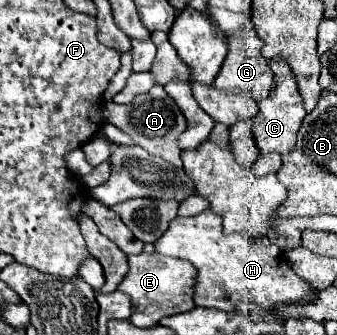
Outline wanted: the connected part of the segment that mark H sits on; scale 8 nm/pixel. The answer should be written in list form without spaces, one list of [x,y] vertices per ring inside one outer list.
[[[211,209],[195,217],[175,217],[155,243],[155,251],[161,255],[181,257],[197,267],[195,285],[195,305],[215,307],[221,311],[235,311],[239,303],[257,303],[265,309],[289,301],[297,301],[313,291],[309,283],[297,277],[289,263],[279,255],[279,251],[269,245],[267,237],[251,241],[241,233],[225,235],[221,227],[221,217]]]

